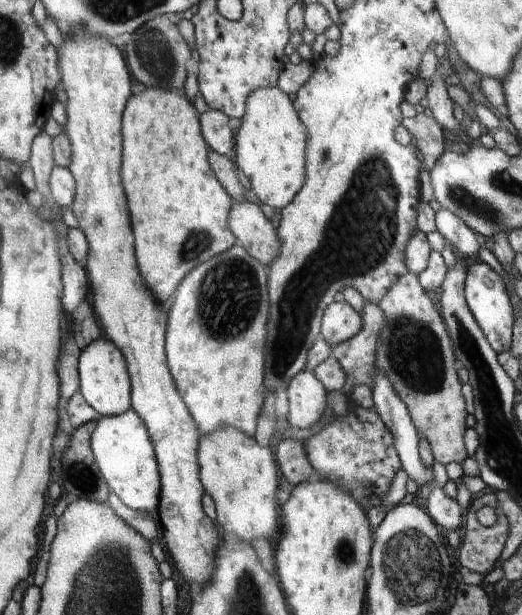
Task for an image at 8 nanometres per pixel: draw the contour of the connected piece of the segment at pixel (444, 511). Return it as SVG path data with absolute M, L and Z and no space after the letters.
M432 488L429 495L427 509L433 521L447 531L453 531L463 537L464 513L460 511L456 499L445 496L443 488Z

